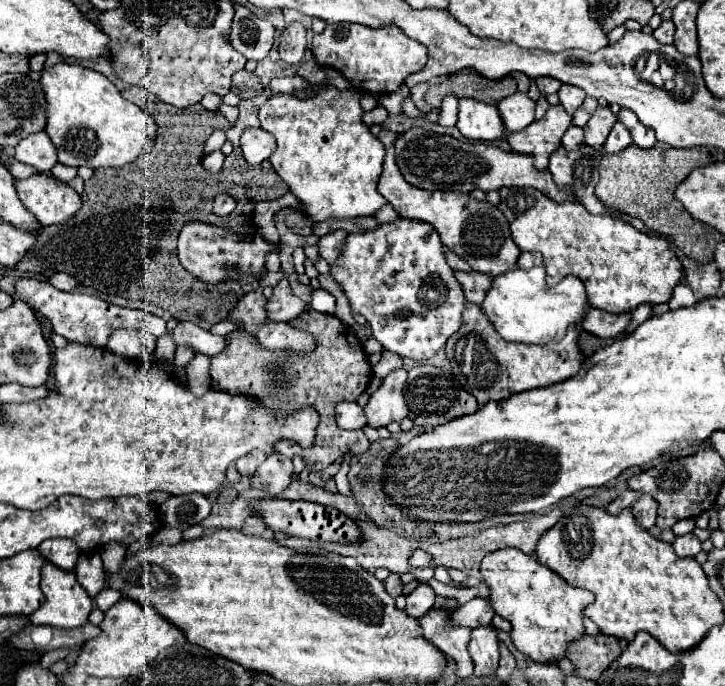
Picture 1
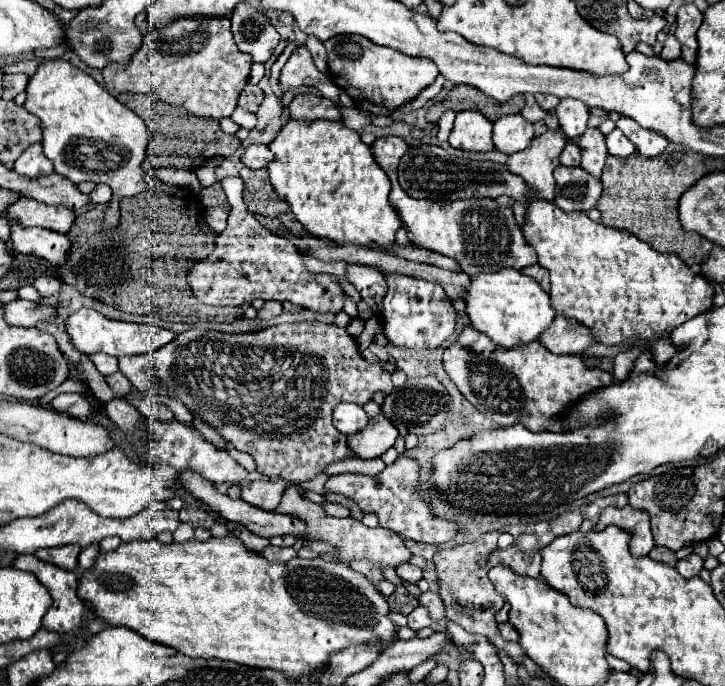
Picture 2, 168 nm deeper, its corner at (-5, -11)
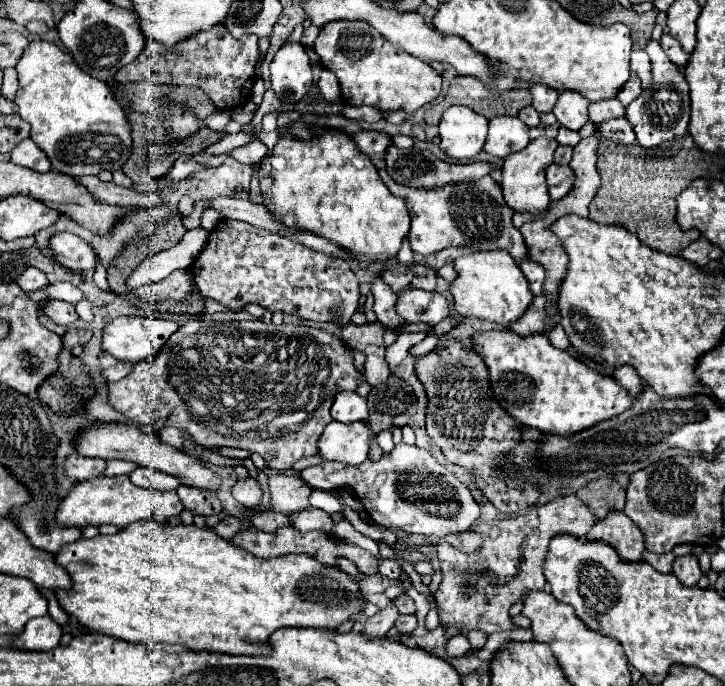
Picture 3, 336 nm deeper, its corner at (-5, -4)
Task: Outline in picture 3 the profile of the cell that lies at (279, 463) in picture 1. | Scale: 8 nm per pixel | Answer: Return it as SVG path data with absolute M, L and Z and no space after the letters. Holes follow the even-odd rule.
M253 478L237 480L237 484L231 488L231 494L233 494L233 498L235 498L241 506L245 506L245 508L255 508L255 506L259 506L261 496L263 496L259 482L253 480Z

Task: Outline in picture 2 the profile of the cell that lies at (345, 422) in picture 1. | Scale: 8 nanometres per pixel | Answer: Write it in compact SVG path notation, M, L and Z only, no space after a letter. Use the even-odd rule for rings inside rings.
M339 403L333 411L333 425L343 435L353 435L355 431L361 431L367 425L367 421L367 413L355 403Z

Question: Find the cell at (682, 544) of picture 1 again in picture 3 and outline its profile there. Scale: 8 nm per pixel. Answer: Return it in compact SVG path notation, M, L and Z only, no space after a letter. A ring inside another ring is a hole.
M679 556L673 564L673 574L679 578L683 586L695 586L697 580L703 576L695 556Z

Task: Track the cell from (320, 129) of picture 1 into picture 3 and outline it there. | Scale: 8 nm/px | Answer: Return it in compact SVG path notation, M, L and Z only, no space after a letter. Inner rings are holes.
M327 130L309 142L281 136L271 156L259 164L259 178L263 206L275 216L277 222L293 232L311 232L341 246L351 254L351 262L355 262L357 268L369 268L375 262L395 258L403 238L409 232L409 212L405 200L387 192L387 186L381 182L371 160L355 148L355 142L345 132Z

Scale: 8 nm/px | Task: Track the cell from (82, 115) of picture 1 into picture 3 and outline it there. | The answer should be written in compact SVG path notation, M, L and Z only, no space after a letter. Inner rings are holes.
M45 40L27 44L15 70L19 78L19 90L15 96L17 114L31 124L31 140L47 154L53 172L69 176L95 176L101 170L119 170L129 160L131 124L105 82L99 82L97 78L85 74L81 68L75 66L73 58L67 52Z

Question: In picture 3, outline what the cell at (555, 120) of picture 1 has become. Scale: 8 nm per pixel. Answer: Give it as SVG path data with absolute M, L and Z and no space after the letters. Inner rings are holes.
M537 138L537 140L529 142L527 148L505 158L501 188L503 188L503 194L505 194L505 202L513 212L539 214L539 212L545 212L551 206L551 198L549 198L547 184L545 184L545 168L553 162L555 148L557 148L555 140Z

